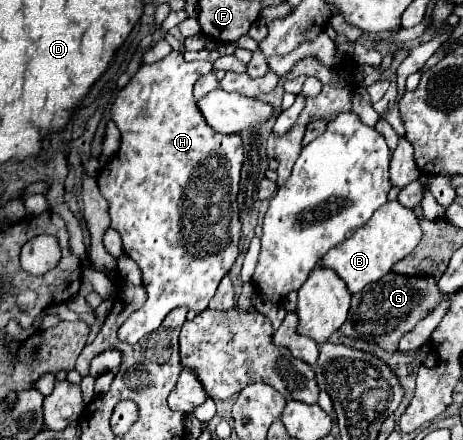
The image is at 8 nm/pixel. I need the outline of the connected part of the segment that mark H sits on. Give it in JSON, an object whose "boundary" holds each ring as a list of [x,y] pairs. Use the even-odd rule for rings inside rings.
{"boundary":[[[171,52],[165,58],[153,62],[153,64],[141,64],[139,72],[131,78],[131,82],[119,90],[115,102],[111,104],[111,118],[117,124],[119,132],[121,132],[121,146],[117,150],[117,154],[99,170],[97,174],[97,184],[99,190],[103,194],[103,198],[109,202],[109,212],[111,212],[111,228],[115,228],[121,234],[123,240],[123,250],[129,258],[133,258],[139,268],[143,270],[143,286],[147,290],[147,302],[135,310],[119,328],[119,338],[127,344],[135,344],[139,342],[145,334],[155,332],[163,318],[179,306],[185,306],[189,310],[195,312],[203,312],[209,304],[209,300],[215,296],[215,290],[221,282],[221,278],[231,270],[239,250],[237,250],[237,242],[239,242],[239,232],[241,232],[241,222],[239,222],[239,208],[237,208],[237,192],[239,192],[239,172],[243,166],[243,142],[241,136],[225,136],[225,134],[217,134],[213,132],[213,128],[209,128],[209,124],[205,122],[201,110],[197,108],[197,102],[193,98],[193,84],[205,76],[213,72],[213,62],[185,62],[181,52]]]}

